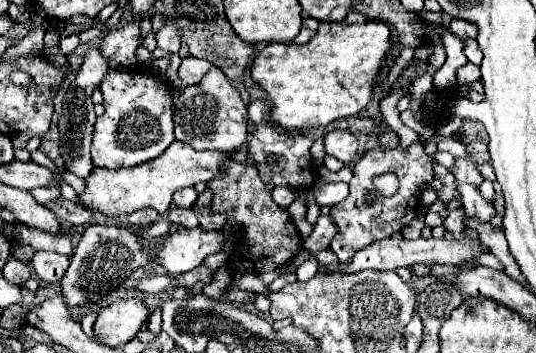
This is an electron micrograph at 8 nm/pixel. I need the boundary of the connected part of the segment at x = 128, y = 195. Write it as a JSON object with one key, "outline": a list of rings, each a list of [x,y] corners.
{"outline":[[[172,141],[172,147],[168,147],[164,155],[148,163],[140,163],[136,167],[126,167],[126,169],[94,167],[92,173],[86,177],[86,187],[84,193],[78,195],[78,203],[106,217],[120,217],[140,209],[156,209],[158,213],[164,215],[170,209],[170,199],[174,191],[196,185],[200,181],[208,183],[210,179],[222,177],[218,169],[220,169],[220,161],[224,159],[228,159],[228,155],[222,155],[218,151],[194,151],[192,147],[188,147],[188,143]]]}

